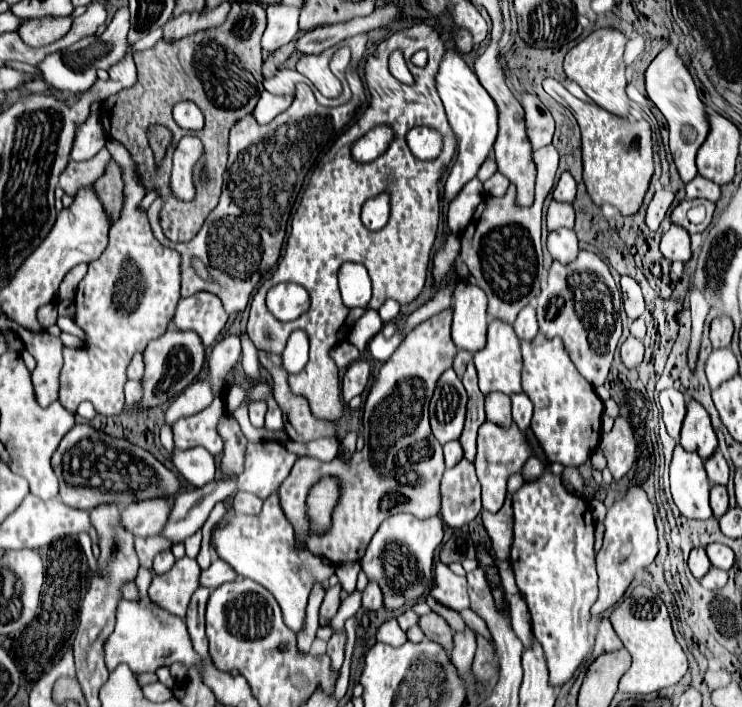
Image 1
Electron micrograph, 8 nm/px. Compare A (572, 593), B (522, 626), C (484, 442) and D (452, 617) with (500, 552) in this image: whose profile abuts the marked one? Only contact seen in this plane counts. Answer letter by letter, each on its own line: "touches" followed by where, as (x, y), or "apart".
A: touches (513, 521)
B: apart
C: touches (499, 509)
D: apart

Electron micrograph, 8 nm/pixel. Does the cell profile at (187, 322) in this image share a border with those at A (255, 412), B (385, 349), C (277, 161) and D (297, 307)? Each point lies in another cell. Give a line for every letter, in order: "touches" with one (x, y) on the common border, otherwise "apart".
A: apart
B: apart
C: touches (222, 303)
D: apart

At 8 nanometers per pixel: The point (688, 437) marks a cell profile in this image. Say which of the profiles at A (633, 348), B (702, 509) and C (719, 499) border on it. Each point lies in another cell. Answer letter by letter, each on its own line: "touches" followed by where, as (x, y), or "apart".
A: apart
B: touches (690, 451)
C: apart

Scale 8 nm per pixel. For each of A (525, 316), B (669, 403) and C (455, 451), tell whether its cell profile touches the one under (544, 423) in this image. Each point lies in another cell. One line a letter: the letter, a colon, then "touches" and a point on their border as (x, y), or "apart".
A: touches (531, 338)
B: apart
C: apart

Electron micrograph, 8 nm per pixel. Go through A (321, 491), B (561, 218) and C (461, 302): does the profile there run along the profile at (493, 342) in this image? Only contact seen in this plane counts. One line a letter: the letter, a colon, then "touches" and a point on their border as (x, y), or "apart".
A: apart
B: apart
C: touches (486, 338)

